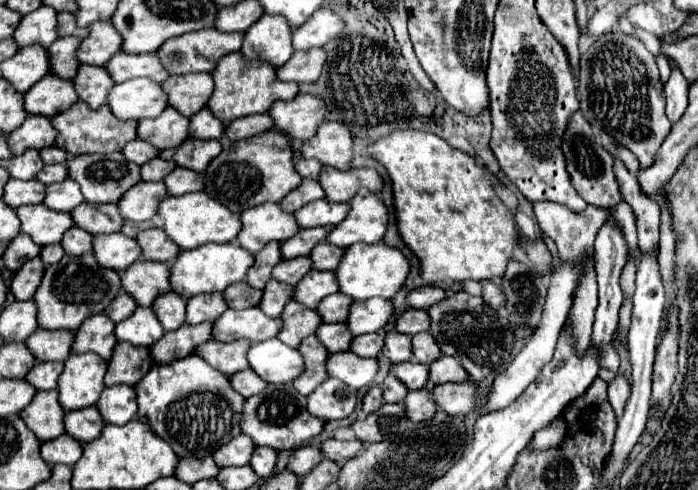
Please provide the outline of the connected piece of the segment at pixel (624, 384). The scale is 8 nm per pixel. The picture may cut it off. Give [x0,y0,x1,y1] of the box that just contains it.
[608,374,630,416]

